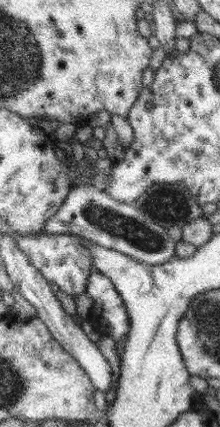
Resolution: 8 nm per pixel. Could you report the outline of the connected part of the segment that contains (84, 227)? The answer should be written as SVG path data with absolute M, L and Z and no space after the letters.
M91 184L73 186L61 208L45 223L43 232L67 233L88 238L94 244L118 250L138 262L150 265L158 265L175 258L177 245L164 226L145 216L134 204L119 202Z

